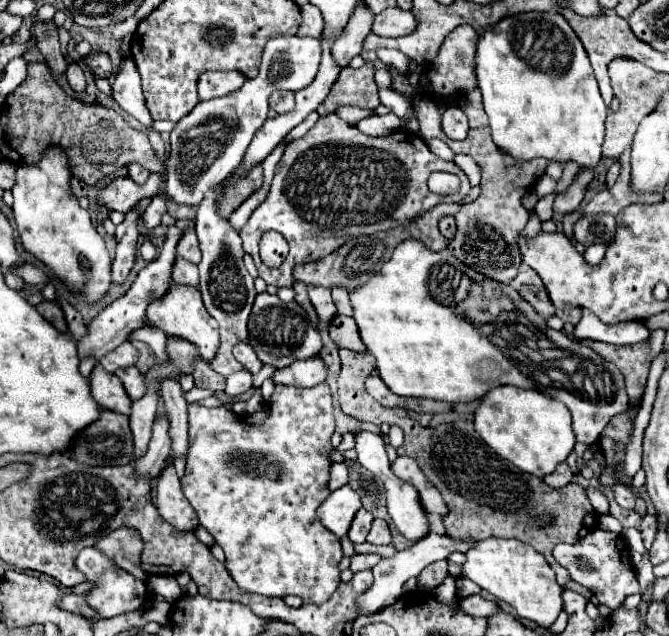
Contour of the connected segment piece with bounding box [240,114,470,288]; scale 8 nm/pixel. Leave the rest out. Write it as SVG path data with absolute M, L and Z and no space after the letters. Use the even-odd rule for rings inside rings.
M330 114L330 116L320 118L308 130L306 136L302 136L286 146L284 156L278 162L270 192L268 192L266 200L252 212L246 226L240 230L240 238L244 240L244 250L254 258L258 274L266 284L274 284L278 288L282 288L282 286L292 288L296 282L296 278L292 274L294 266L316 262L316 260L332 254L334 248L344 246L350 238L356 238L362 234L376 234L376 232L382 232L388 228L408 224L440 202L460 202L468 192L470 192L470 184L468 184L466 174L454 162L442 160L436 154L432 154L418 134L414 134L410 130L398 130L384 138L372 138L372 136L362 134L356 126L350 126L344 120L340 120L336 114ZM436 170L456 174L462 182L460 192L456 192L452 196L432 194L428 190L426 182L428 182L428 176ZM268 230L280 232L290 244L290 254L288 254L284 266L280 266L280 268L268 268L266 264L262 264L262 260L258 256L258 242L260 242L262 234Z

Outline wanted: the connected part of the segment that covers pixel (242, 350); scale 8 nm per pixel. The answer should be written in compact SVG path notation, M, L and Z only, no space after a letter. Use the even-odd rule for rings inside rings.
M238 344L238 346L234 348L234 358L236 358L248 372L252 372L252 374L258 374L258 370L262 368L262 364L260 364L260 360L256 358L252 346Z

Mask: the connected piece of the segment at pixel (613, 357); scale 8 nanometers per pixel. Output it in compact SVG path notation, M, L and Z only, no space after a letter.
M582 340L582 344L594 348L602 358L610 360L612 364L616 364L622 370L622 374L626 378L626 390L628 390L630 402L638 402L642 398L644 388L646 388L648 370L650 370L648 342L640 342L640 344L632 344L632 346L612 346L612 344L604 344L604 342Z

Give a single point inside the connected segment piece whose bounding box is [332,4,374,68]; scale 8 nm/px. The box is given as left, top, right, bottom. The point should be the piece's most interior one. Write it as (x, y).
(349, 45)

